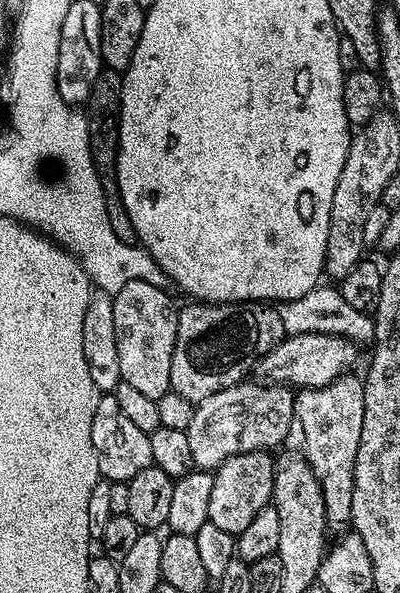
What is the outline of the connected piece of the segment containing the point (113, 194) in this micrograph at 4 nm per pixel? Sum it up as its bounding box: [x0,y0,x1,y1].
[86,68,137,244]

